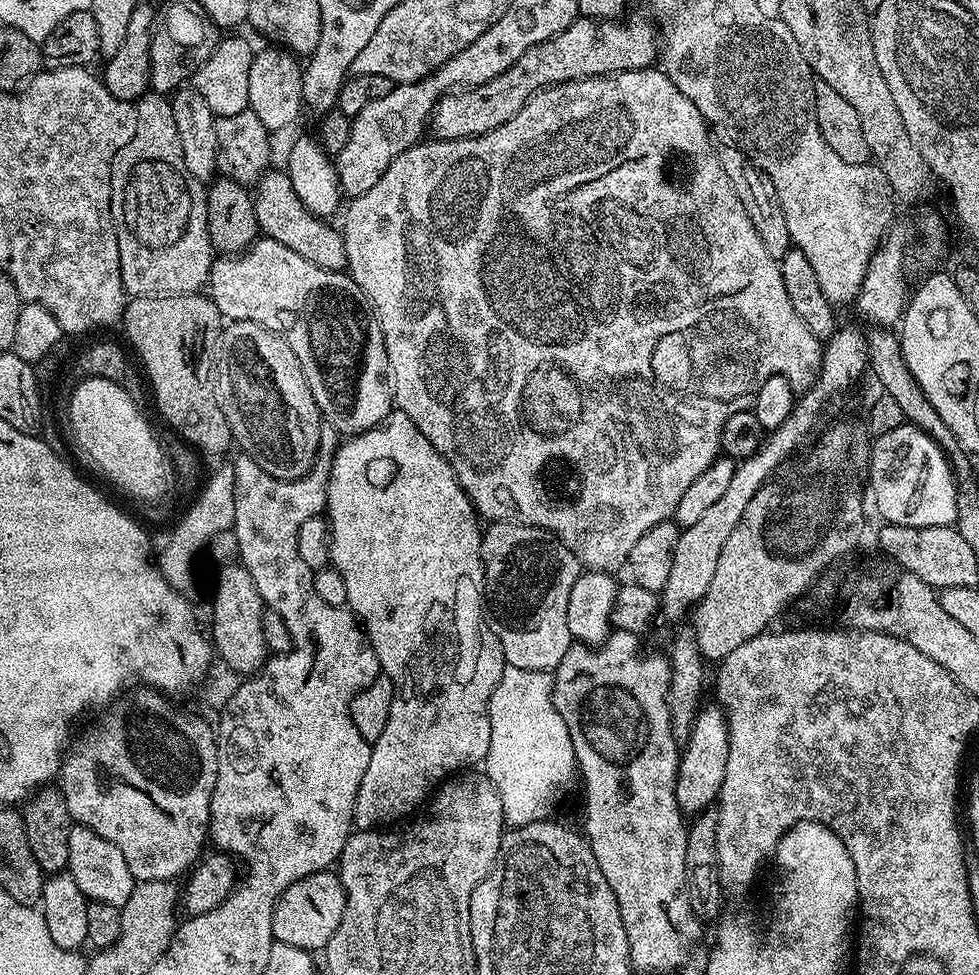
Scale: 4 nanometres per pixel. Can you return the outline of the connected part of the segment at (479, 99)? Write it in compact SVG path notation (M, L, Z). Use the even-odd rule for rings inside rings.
M647 15L630 16L623 22L577 18L554 38L526 50L526 54L522 54L510 70L498 74L498 78L476 88L453 90L441 96L432 112L431 135L438 140L481 136L502 126L502 122L510 122L530 97L553 84L653 67L658 60L657 25Z

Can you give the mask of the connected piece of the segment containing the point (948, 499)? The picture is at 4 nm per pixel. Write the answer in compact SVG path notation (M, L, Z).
M905 422L898 430L890 430L871 442L872 457L868 460L868 480L872 483L870 500L876 503L876 512L883 523L919 528L955 525L958 480L949 457L934 438Z

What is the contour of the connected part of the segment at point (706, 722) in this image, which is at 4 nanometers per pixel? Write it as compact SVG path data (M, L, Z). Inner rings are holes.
M705 703L694 718L688 740L682 744L676 775L676 797L685 817L695 818L701 812L709 811L719 801L722 778L726 778L726 758L730 758L728 720L719 703Z

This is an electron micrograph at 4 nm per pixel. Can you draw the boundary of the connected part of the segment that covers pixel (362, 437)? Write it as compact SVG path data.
M397 411L389 416L379 428L372 428L357 436L349 436L337 448L328 479L326 519L328 525L332 527L331 563L342 574L342 582L346 582L347 607L360 621L364 635L378 658L381 673L388 676L394 686L394 702L390 706L390 718L386 718L386 730L382 730L380 737L371 741L370 766L366 766L366 774L362 774L362 786L358 786L358 798L352 815L357 829L372 830L377 826L387 825L384 824L387 820L403 821L413 811L411 808L415 804L423 805L429 799L433 789L441 782L479 765L476 764L479 760L480 763L487 761L490 750L488 703L490 694L494 694L494 690L502 678L502 670L506 665L502 646L496 635L493 634L491 627L486 623L486 608L482 603L484 563L480 557L481 517L473 508L472 499L462 490L462 486L458 482L454 470L446 462L446 458L442 458L442 454L438 454L438 450L434 450L434 446L430 446L426 434L422 434L422 430L418 430L418 426L414 426L414 422L410 422L406 413Z

